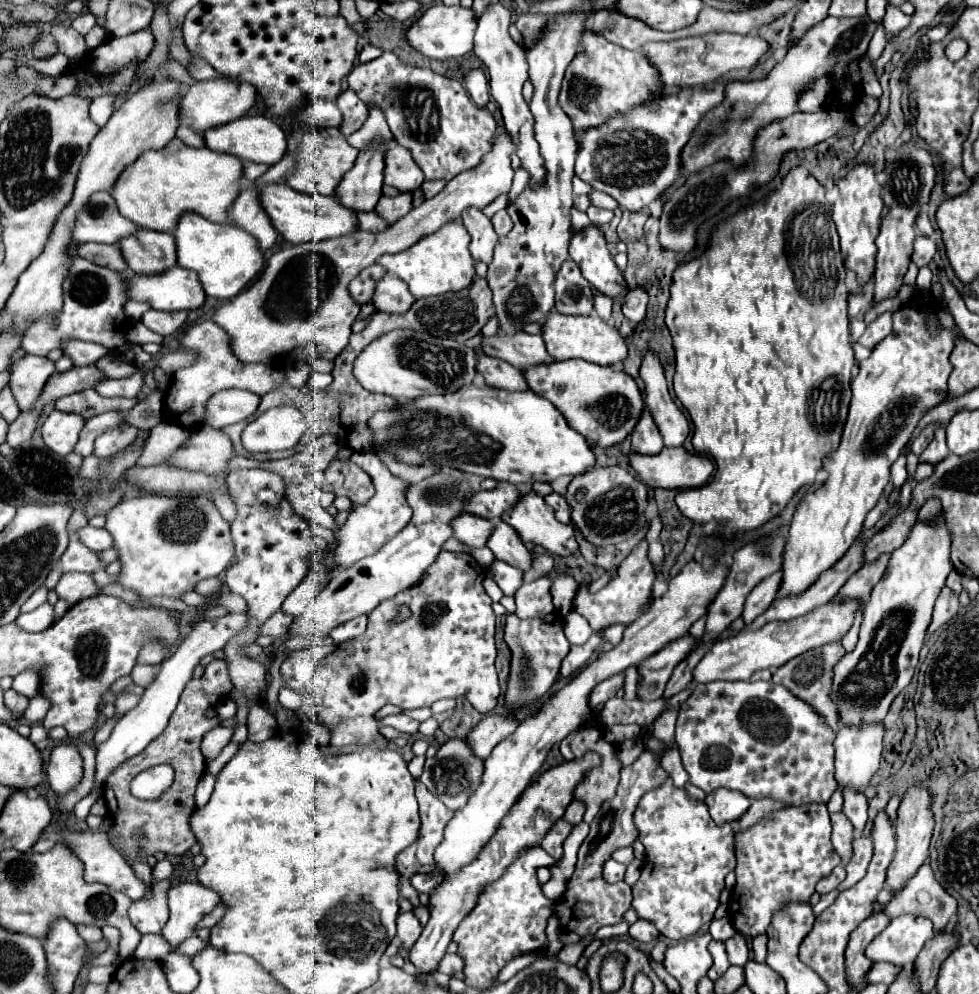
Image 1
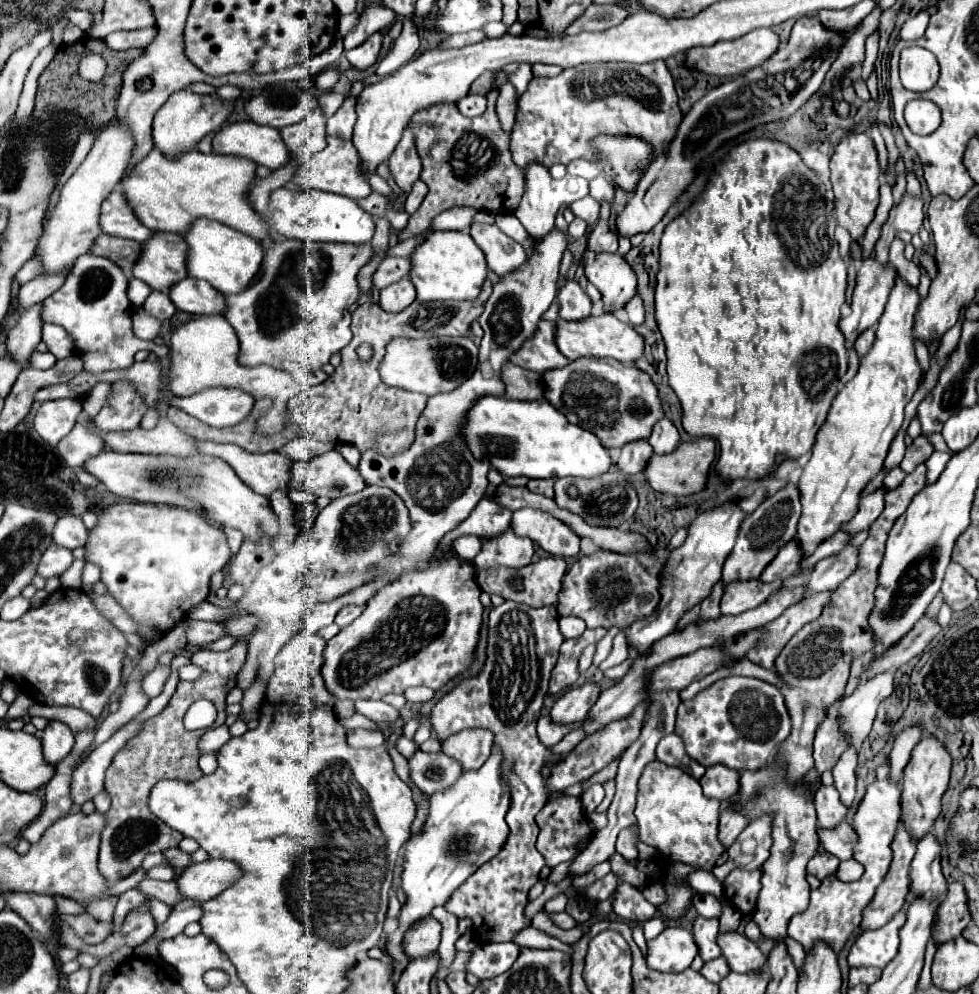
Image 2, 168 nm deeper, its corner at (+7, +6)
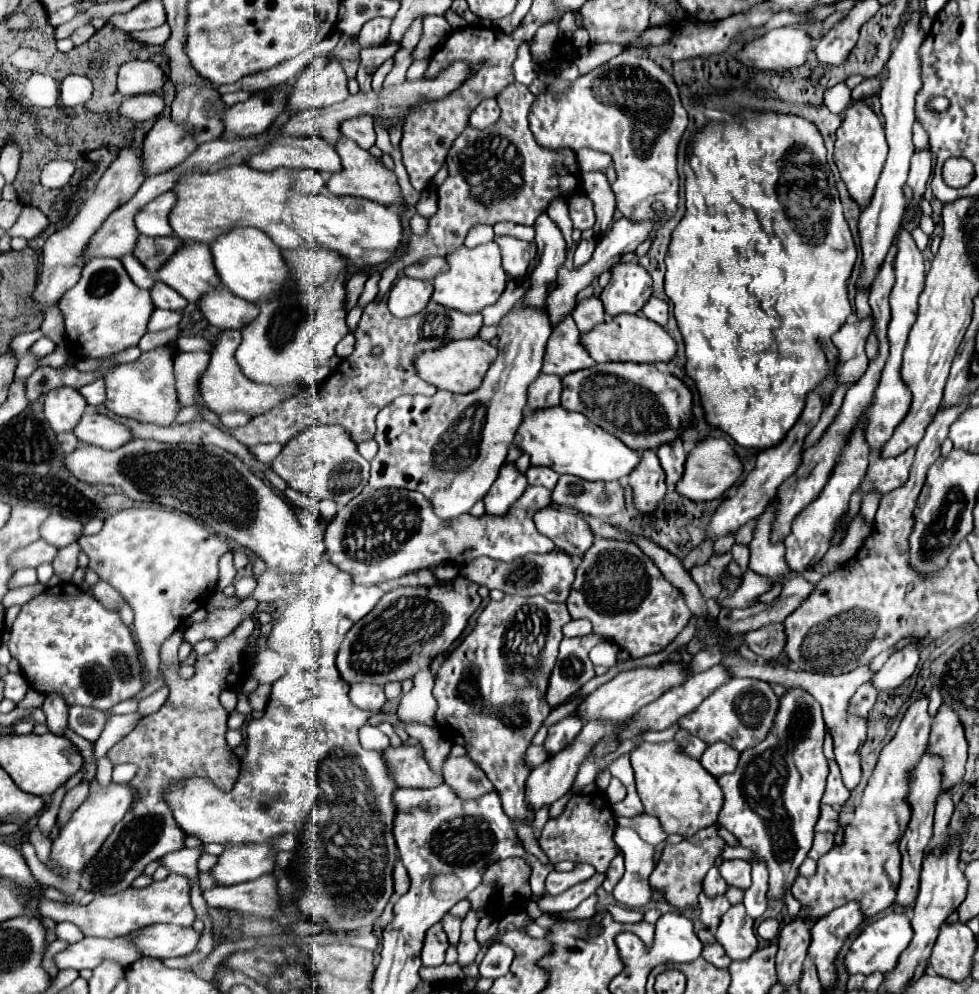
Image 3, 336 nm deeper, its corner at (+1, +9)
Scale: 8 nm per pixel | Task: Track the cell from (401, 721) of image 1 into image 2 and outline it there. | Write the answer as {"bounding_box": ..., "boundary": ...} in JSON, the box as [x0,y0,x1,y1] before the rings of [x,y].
{"bounding_box":[355,699,401,723],"boundary":[[[359,699],[355,701],[355,709],[365,715],[367,719],[375,721],[375,723],[397,723],[401,719],[399,711],[383,701],[367,701],[367,699]]]}

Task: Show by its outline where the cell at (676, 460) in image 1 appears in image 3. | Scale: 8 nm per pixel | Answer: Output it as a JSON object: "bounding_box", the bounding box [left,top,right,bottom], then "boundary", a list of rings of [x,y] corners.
{"bounding_box":[677,438,743,502],"boundary":[[[709,438],[691,450],[691,454],[685,462],[685,474],[677,482],[677,492],[695,502],[709,502],[709,500],[719,498],[721,494],[725,494],[737,482],[741,472],[743,472],[743,466],[739,462],[739,456],[735,454],[733,446],[729,442],[725,442],[723,438]]]}

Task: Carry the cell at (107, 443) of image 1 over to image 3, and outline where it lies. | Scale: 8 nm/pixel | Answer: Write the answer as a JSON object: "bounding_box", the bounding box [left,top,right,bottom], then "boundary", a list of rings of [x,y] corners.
{"bounding_box":[103,346,179,426],"boundary":[[[159,346],[157,350],[143,352],[139,360],[131,364],[111,366],[107,374],[103,374],[107,386],[107,400],[105,406],[119,414],[139,422],[153,422],[159,426],[171,426],[175,422],[179,408],[177,390],[175,390],[175,374],[173,374],[173,358],[177,348],[175,346]]]}

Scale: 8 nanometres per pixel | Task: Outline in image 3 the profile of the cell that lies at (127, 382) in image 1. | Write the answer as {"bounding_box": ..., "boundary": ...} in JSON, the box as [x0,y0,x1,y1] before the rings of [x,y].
{"bounding_box":[59,258,155,358],"boundary":[[[91,258],[81,280],[59,300],[59,308],[65,318],[69,350],[77,358],[103,358],[135,346],[147,332],[147,322],[155,310],[149,290],[139,288],[117,258]]]}

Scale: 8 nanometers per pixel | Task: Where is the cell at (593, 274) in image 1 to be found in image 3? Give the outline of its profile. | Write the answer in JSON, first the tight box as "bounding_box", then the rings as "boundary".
{"bounding_box":[601,262,651,316],"boundary":[[[619,262],[611,268],[611,280],[601,292],[601,302],[609,316],[639,312],[651,298],[651,276],[635,262]]]}

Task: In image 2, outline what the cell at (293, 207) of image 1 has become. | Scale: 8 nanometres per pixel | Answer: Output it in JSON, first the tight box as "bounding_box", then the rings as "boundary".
{"bounding_box":[269,187,375,243],"boundary":[[[279,187],[269,197],[269,219],[273,229],[285,239],[301,241],[343,241],[343,243],[369,243],[375,233],[375,223],[353,199],[325,193],[325,191],[291,191]]]}

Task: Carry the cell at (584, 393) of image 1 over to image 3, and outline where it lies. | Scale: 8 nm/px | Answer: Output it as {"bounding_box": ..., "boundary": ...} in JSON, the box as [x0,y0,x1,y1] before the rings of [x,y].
{"bounding_box":[561,362,693,450],"boundary":[[[611,362],[601,368],[593,366],[563,378],[561,406],[585,414],[603,430],[615,434],[629,448],[657,450],[679,438],[693,418],[693,392],[673,374],[659,372],[653,364]]]}

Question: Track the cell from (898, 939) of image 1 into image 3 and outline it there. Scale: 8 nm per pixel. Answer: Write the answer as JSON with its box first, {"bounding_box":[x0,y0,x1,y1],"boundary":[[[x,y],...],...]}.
{"bounding_box":[843,914,913,974],"boundary":[[[887,914],[877,918],[875,922],[869,922],[861,934],[853,940],[851,948],[847,950],[843,964],[847,974],[873,974],[873,972],[891,972],[897,966],[897,960],[901,956],[901,952],[907,948],[907,944],[911,942],[913,930],[909,924],[909,916],[907,914]]]}

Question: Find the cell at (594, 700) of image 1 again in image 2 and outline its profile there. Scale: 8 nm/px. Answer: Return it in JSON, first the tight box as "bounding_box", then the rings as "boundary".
{"bounding_box":[551,683,601,723],"boundary":[[[583,683],[579,687],[565,691],[551,709],[553,721],[573,723],[573,721],[583,719],[589,713],[593,701],[597,701],[599,693],[601,693],[601,689],[597,683]]]}

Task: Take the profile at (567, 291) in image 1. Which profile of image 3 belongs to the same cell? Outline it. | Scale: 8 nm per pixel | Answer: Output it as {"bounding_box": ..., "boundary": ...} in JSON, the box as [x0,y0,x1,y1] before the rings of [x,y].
{"bounding_box":[573,296,607,334],"boundary":[[[591,296],[591,298],[585,298],[577,304],[575,312],[573,312],[573,320],[577,322],[579,330],[585,334],[585,332],[591,332],[595,326],[603,324],[607,320],[605,316],[605,310],[603,310],[603,304],[597,296]]]}

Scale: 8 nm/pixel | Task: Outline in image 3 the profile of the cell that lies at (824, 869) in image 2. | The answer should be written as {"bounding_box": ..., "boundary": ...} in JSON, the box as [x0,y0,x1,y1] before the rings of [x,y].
{"bounding_box":[809,832,833,860],"boundary":[[[817,832],[817,834],[815,834],[815,840],[813,840],[813,846],[811,846],[811,850],[809,850],[809,858],[819,860],[819,858],[821,858],[823,854],[827,854],[831,848],[833,848],[833,834]]]}

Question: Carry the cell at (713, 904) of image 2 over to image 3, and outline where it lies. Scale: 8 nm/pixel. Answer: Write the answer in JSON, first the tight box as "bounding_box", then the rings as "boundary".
{"bounding_box":[703,866,727,896],"boundary":[[[713,866],[713,868],[707,872],[707,876],[705,876],[705,880],[703,880],[703,890],[705,890],[709,896],[713,896],[713,894],[717,896],[717,894],[725,894],[725,892],[727,892],[727,882],[723,882],[717,866]]]}

